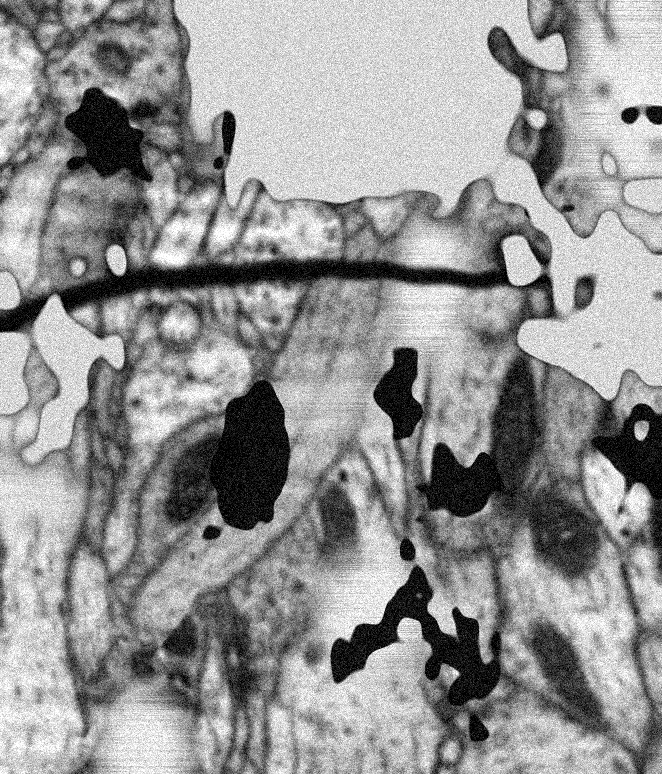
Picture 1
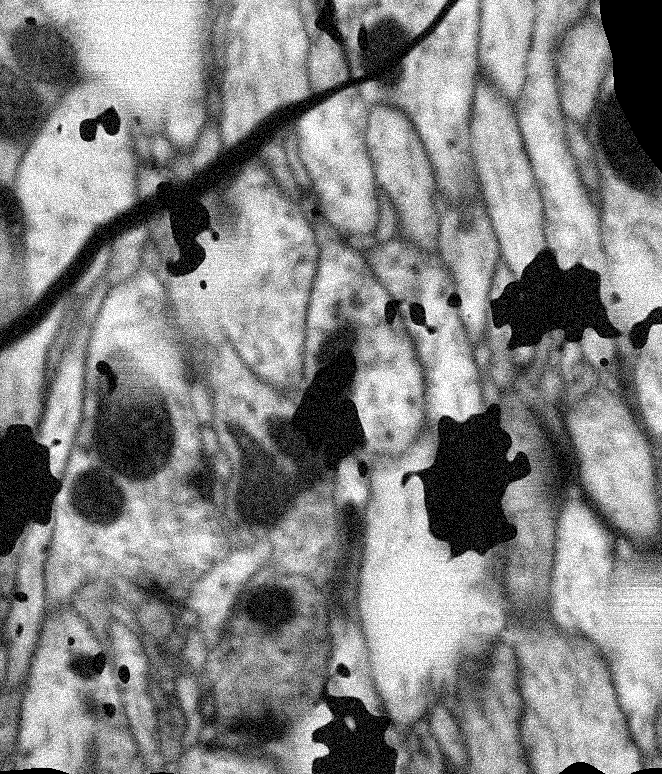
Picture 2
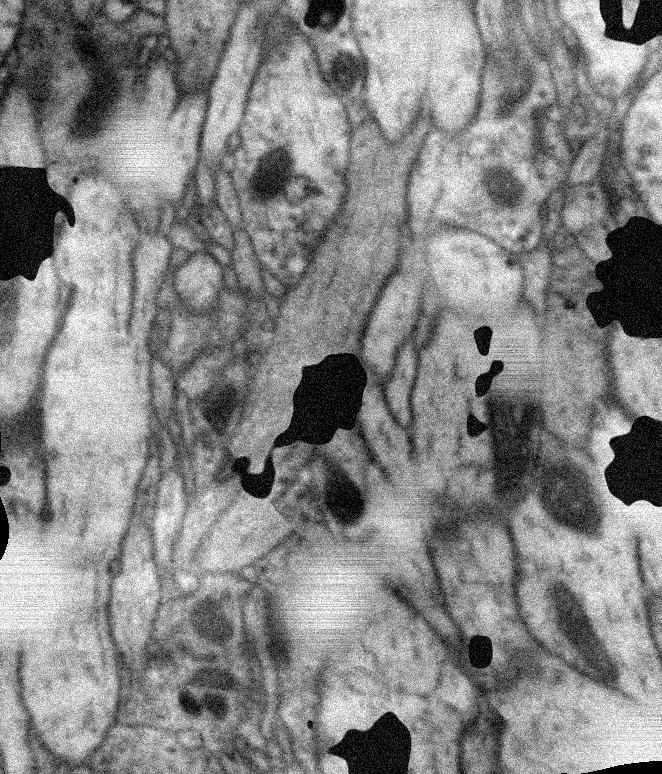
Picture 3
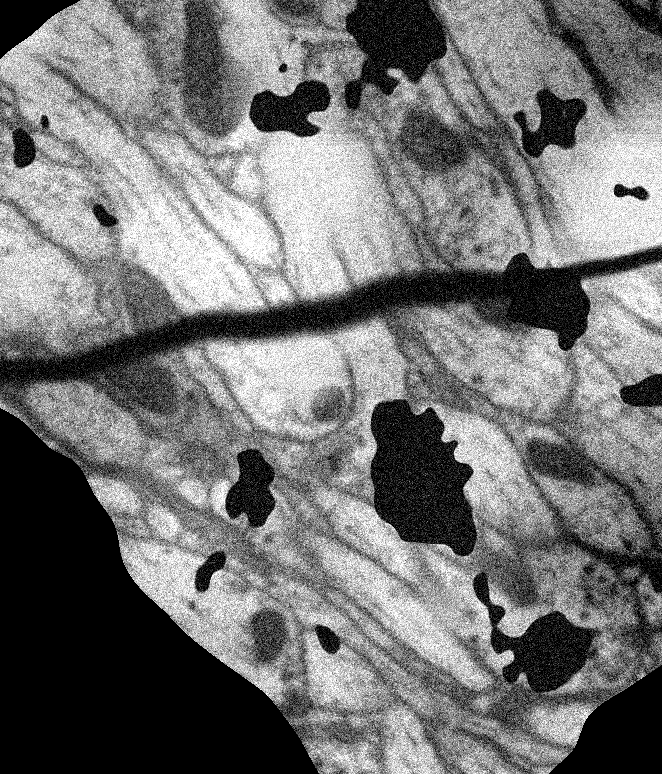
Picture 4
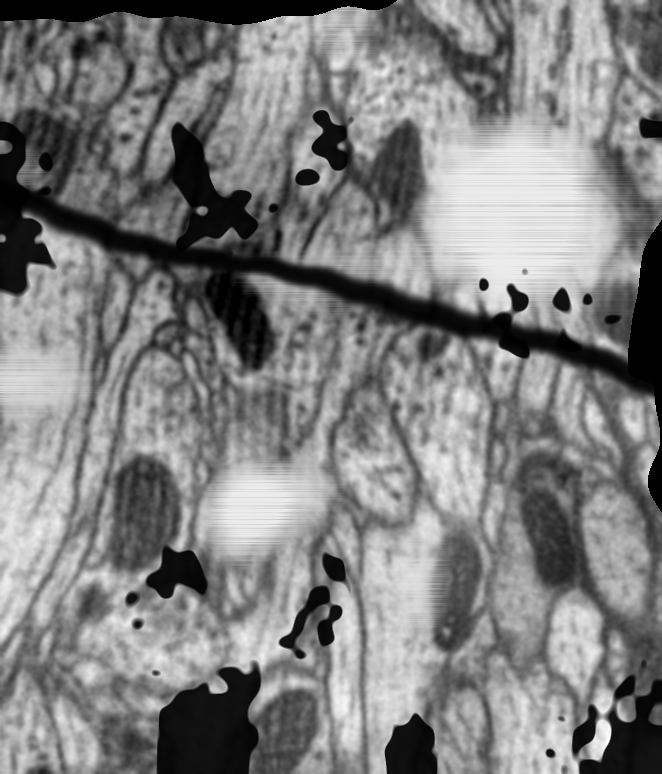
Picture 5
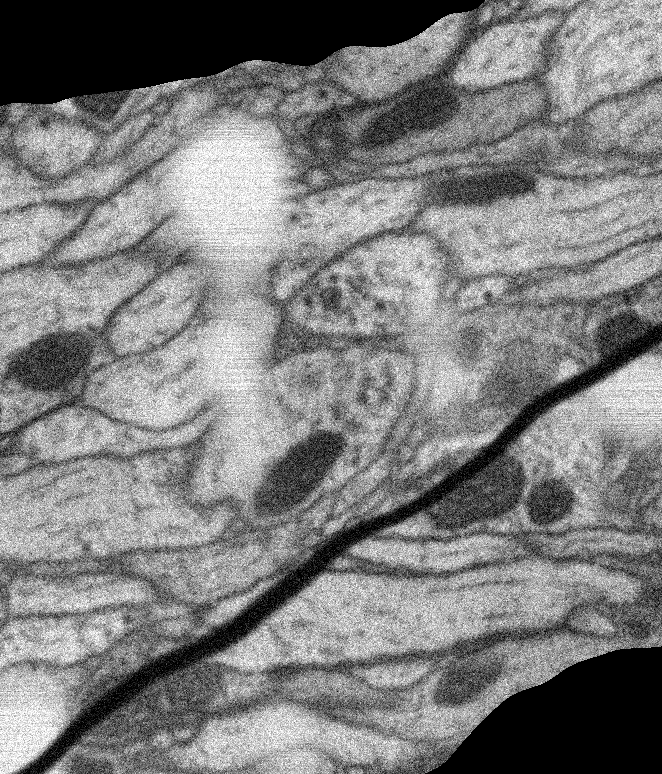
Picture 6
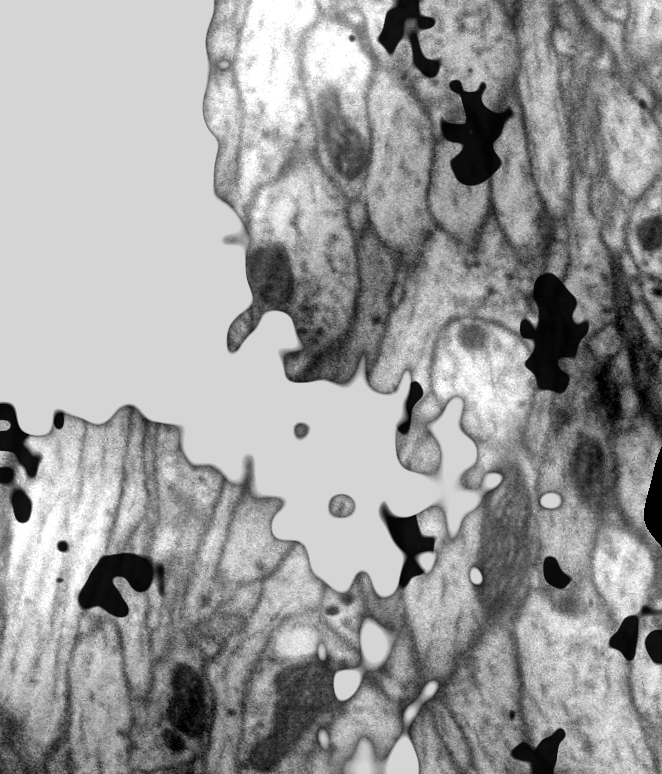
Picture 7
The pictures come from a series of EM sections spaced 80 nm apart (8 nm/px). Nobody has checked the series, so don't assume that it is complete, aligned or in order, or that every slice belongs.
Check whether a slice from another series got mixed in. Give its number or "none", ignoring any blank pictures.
none

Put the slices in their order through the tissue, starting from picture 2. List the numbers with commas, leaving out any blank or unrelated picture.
2, 6, 5, 4, 7, 3, 1

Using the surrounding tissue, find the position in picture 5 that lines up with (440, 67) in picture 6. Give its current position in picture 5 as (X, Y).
(591, 593)

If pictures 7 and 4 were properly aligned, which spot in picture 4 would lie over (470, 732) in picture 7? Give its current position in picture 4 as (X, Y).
(67, 172)

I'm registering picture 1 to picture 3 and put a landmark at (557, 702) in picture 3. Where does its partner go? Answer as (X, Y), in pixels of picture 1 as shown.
(546, 759)

